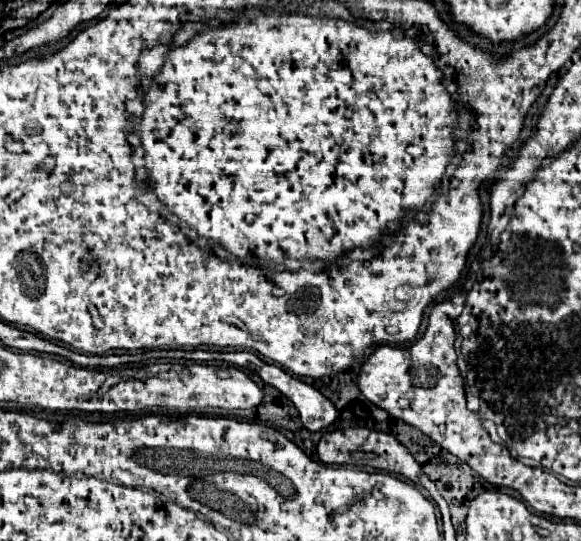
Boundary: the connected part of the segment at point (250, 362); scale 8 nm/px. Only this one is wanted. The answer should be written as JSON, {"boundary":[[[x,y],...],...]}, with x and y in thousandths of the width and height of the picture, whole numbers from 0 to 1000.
{"boundary":[[[272,649],[272,660],[289,660],[289,664],[324,664],[324,667],[396,667],[399,675],[410,675],[410,678],[430,678],[434,686],[441,686],[444,689],[444,697],[454,704],[454,708],[461,708],[461,712],[468,712],[468,715],[475,715],[485,730],[492,730],[506,749],[509,749],[509,756],[516,760],[516,771],[520,771],[520,782],[523,782],[523,789],[530,793],[530,797],[551,797],[551,793],[558,793],[558,789],[565,789],[575,774],[578,774],[578,752],[551,726],[551,723],[544,723],[540,715],[534,715],[534,712],[527,712],[527,708],[520,708],[516,701],[509,701],[509,697],[503,697],[499,689],[492,689],[485,678],[478,678],[478,675],[465,675],[465,671],[458,671],[458,667],[451,667],[451,664],[444,664],[441,656],[434,656],[434,652],[427,652],[427,649],[417,649],[417,652],[361,652],[361,649]]]}

